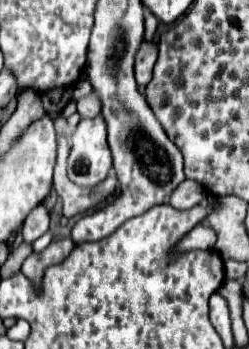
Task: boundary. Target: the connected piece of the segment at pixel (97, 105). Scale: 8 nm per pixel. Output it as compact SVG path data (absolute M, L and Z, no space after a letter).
M93 90L91 94L79 98L77 100L77 112L83 118L95 118L101 112L101 98L99 98L99 94Z

